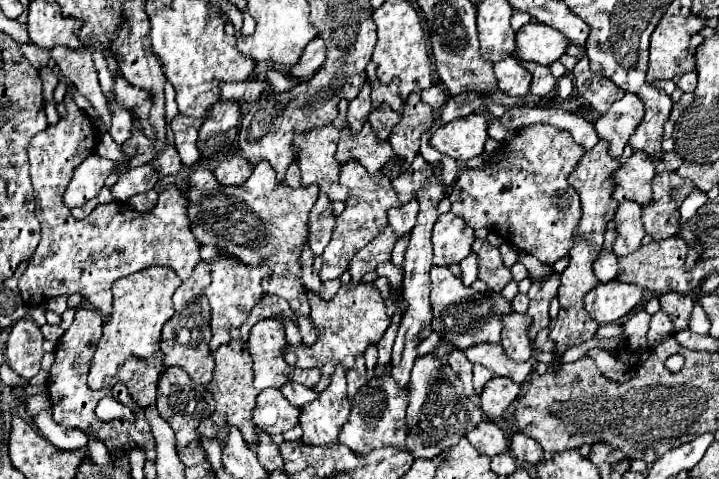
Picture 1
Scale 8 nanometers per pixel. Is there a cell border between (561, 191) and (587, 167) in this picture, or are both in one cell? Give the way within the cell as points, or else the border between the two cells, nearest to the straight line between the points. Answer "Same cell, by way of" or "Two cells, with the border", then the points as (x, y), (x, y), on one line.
Two cells, with the border (568, 256), (568, 251), (573, 245), (576, 227), (580, 222), (581, 203), (578, 192), (568, 183), (567, 178), (586, 151)

